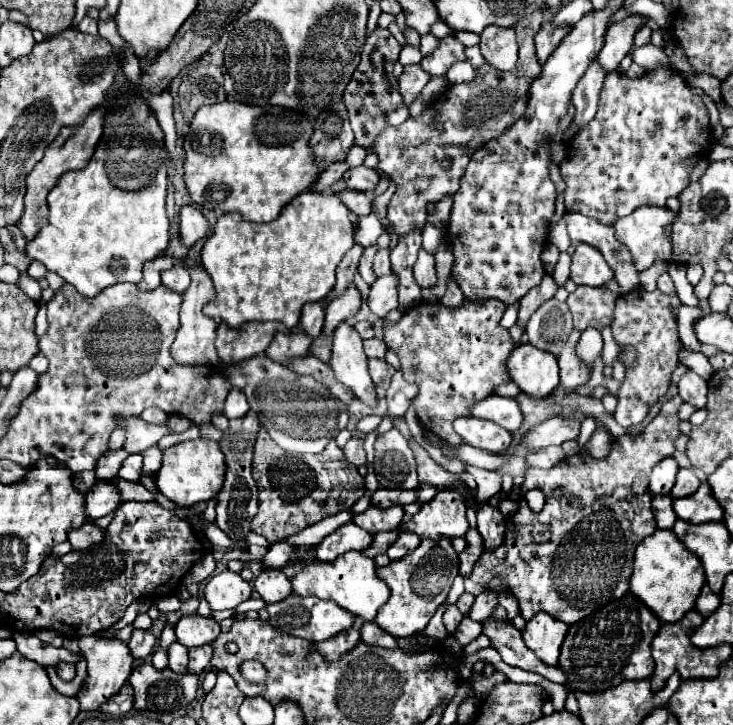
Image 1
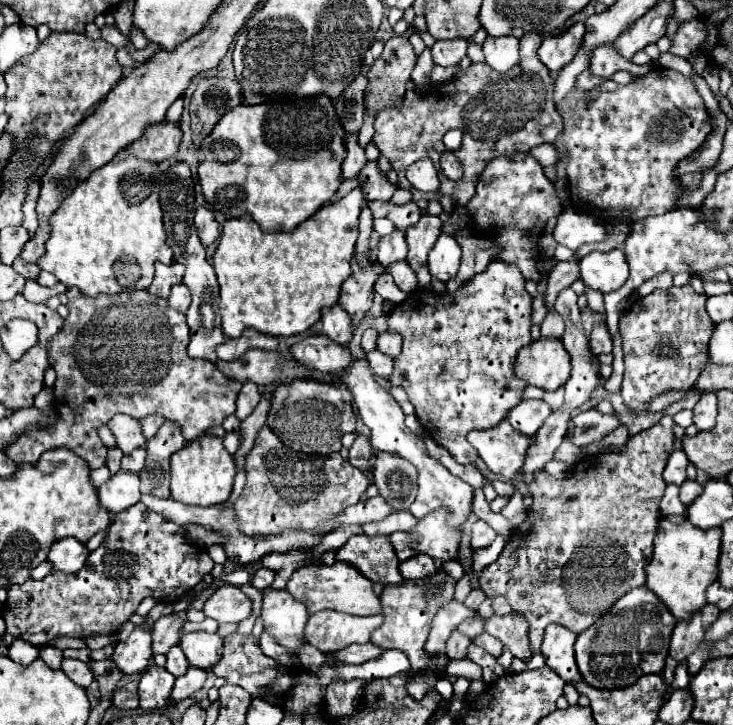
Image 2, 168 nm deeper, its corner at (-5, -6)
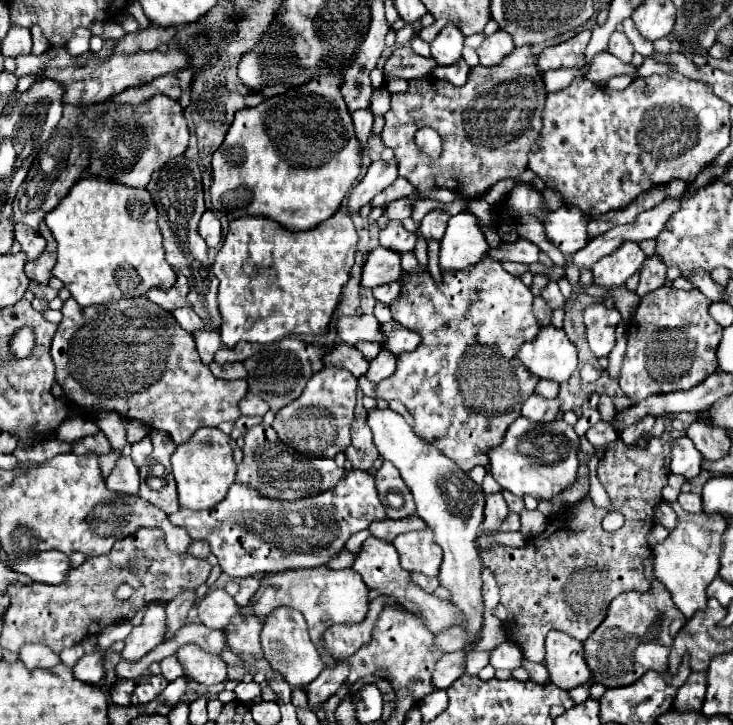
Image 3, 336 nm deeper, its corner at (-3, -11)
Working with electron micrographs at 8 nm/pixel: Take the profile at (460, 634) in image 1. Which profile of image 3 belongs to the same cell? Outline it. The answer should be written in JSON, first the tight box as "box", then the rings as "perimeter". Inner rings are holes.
{"box":[491,642,523,670],"perimeter":[[[503,642],[497,648],[493,648],[491,652],[491,666],[493,668],[507,668],[507,670],[515,670],[523,666],[523,654],[517,646]]]}

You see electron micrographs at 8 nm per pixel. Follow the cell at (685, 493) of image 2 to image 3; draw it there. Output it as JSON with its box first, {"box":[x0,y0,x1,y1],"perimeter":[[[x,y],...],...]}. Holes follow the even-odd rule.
{"box":[677,492,703,514],"perimeter":[[[689,492],[689,494],[679,494],[679,500],[677,500],[677,502],[681,504],[681,508],[683,508],[685,512],[699,514],[699,512],[703,510],[703,500],[701,500],[701,496],[699,496],[699,494],[693,494],[693,492]]]}

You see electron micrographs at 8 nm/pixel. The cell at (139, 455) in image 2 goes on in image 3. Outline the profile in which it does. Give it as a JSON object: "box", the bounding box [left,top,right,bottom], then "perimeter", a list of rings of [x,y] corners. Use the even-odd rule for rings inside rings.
{"box":[131,436,153,466],"perimeter":[[[145,436],[143,440],[135,442],[135,444],[133,444],[133,448],[131,448],[131,458],[133,458],[133,462],[135,462],[137,466],[141,466],[141,464],[143,464],[143,462],[149,458],[151,450],[153,450],[151,436]]]}

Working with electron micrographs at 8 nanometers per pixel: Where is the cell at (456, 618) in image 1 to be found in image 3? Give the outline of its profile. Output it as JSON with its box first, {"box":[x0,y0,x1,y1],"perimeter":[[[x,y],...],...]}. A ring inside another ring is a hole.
{"box":[433,652,465,690],"perimeter":[[[465,652],[445,654],[445,656],[441,656],[441,660],[435,666],[433,686],[439,690],[447,690],[449,684],[453,684],[453,680],[457,680],[457,676],[461,676],[461,672],[465,672]]]}

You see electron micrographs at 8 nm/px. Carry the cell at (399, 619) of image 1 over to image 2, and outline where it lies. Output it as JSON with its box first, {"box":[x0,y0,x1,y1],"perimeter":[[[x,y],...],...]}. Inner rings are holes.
{"box":[371,569,455,675],"perimeter":[[[437,569],[433,575],[423,577],[423,579],[415,579],[415,581],[405,579],[401,585],[385,585],[383,593],[381,593],[385,621],[371,635],[371,643],[375,643],[381,649],[399,649],[399,651],[407,653],[407,657],[411,661],[409,675],[415,675],[423,669],[443,671],[447,659],[429,659],[423,645],[427,641],[435,613],[453,599],[453,591],[455,591],[455,581],[443,569]]]}

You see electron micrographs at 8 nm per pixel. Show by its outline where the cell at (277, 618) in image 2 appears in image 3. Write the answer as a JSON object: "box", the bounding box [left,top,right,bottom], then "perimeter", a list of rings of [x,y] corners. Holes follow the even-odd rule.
{"box":[261,608,325,688],"perimeter":[[[277,608],[267,616],[263,630],[261,630],[261,646],[263,646],[265,658],[271,662],[271,666],[277,672],[283,674],[283,678],[289,682],[291,688],[305,688],[325,668],[319,658],[317,648],[309,640],[305,618],[295,608]]]}

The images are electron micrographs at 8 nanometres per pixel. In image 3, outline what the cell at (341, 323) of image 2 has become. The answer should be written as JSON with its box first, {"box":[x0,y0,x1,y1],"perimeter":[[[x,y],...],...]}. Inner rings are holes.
{"box":[337,316,385,344],"perimeter":[[[343,316],[337,322],[337,336],[347,342],[355,344],[359,340],[371,340],[371,342],[385,342],[385,336],[381,334],[381,324],[375,316]]]}

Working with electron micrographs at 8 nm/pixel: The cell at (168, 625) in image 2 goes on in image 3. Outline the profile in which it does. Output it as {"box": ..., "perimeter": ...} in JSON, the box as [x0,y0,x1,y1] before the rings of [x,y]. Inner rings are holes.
{"box":[165,592,197,638],"perimeter":[[[181,592],[171,602],[167,602],[167,606],[165,606],[167,608],[167,638],[173,636],[185,624],[187,612],[195,604],[197,604],[195,592]]]}

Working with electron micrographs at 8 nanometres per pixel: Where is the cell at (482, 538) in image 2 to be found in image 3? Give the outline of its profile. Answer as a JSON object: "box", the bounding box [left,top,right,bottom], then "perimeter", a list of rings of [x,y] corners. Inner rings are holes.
{"box":[481,492,509,532],"perimeter":[[[503,492],[491,494],[487,496],[487,504],[485,504],[485,520],[481,524],[481,528],[485,532],[499,532],[499,526],[503,524],[503,520],[507,518],[509,510],[507,510],[507,502],[503,498]]]}

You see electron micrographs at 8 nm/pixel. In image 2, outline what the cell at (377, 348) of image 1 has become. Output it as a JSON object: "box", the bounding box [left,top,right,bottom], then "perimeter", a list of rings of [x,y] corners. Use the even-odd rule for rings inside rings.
{"box":[377,331,401,357],"perimeter":[[[389,331],[381,333],[379,339],[377,339],[377,349],[389,357],[397,357],[399,351],[401,351],[401,339],[397,335],[391,335]]]}

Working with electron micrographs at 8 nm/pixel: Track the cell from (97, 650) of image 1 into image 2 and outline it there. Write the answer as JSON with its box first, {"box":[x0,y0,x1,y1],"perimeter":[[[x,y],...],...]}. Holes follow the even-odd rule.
{"box":[111,625,151,675],"perimeter":[[[137,625],[125,643],[117,643],[111,661],[123,675],[139,675],[151,659],[151,625]]]}

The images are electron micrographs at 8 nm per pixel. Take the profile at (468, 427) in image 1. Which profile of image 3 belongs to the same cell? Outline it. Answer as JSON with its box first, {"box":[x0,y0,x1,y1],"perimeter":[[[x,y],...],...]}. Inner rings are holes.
{"box":[489,416,579,500],"perimeter":[[[519,416],[507,430],[501,446],[489,450],[489,466],[493,478],[515,496],[533,496],[535,500],[551,500],[569,488],[577,478],[579,468],[579,436],[575,428],[565,420],[553,420],[545,424],[531,422]],[[525,442],[525,454],[521,444]]]}

